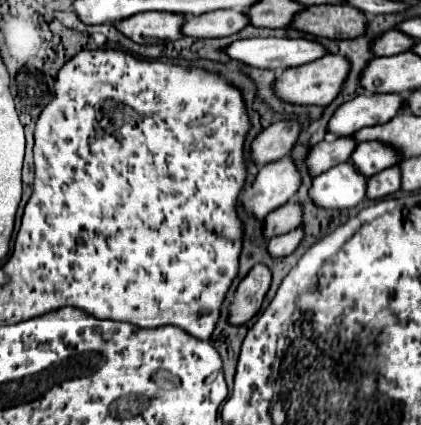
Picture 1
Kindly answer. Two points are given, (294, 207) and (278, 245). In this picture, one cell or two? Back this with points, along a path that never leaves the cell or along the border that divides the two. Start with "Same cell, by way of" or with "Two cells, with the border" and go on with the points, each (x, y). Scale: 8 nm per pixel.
Two cells, with the border (268, 239), (271, 239), (273, 236), (279, 236), (279, 234), (286, 234), (287, 232), (290, 232), (291, 230), (294, 230), (296, 227), (302, 225)

